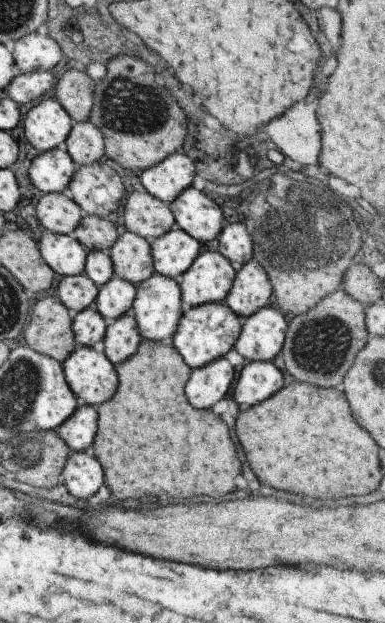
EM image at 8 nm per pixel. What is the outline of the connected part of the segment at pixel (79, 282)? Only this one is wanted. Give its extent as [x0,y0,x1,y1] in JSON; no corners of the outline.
[58,272,98,312]

